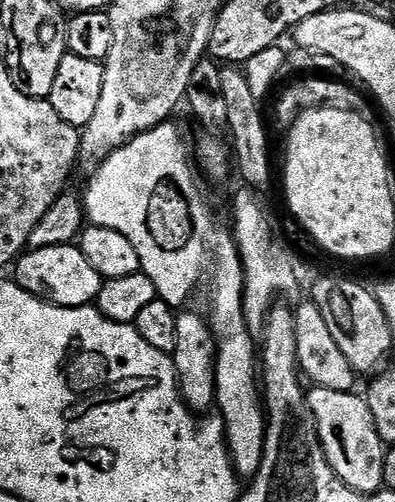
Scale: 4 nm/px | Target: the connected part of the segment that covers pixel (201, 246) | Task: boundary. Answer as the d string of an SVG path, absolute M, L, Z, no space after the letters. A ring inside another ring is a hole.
M165 122L154 126L150 130L140 132L133 136L131 140L126 140L120 148L114 151L105 159L100 161L96 172L88 180L88 189L82 193L84 201L84 211L87 219L92 224L98 226L106 226L110 230L118 230L118 234L126 234L126 238L130 238L130 242L134 242L134 250L138 250L138 258L140 259L140 271L145 272L149 276L150 281L154 282L156 287L156 295L159 299L164 300L167 304L173 306L184 306L188 299L192 296L192 291L204 283L208 287L208 296L212 299L212 316L210 315L210 323L212 326L212 334L216 338L216 401L220 406L219 415L224 422L224 431L228 441L228 451L232 453L232 463L241 477L255 477L256 471L260 469L260 463L264 457L264 434L266 431L266 408L262 403L262 388L258 383L258 344L254 341L253 333L248 331L248 319L244 317L244 267L242 266L242 258L240 251L236 245L236 237L233 236L231 227L220 216L216 216L216 212L212 209L212 204L208 201L208 196L204 193L204 188L200 185L201 177L198 175L197 165L194 163L193 153L190 151L190 144L184 141L184 136L180 133L180 128L173 122Z

